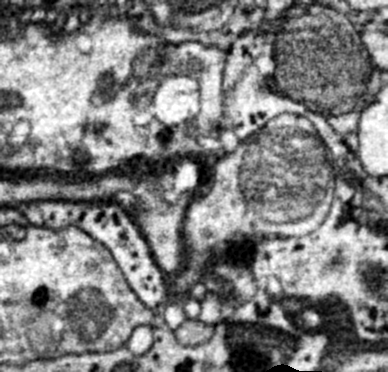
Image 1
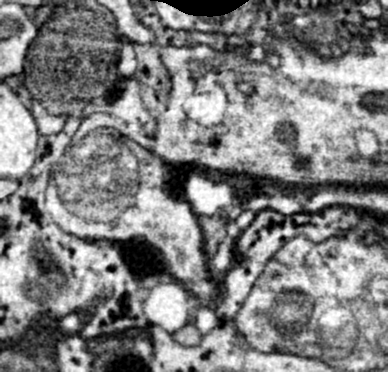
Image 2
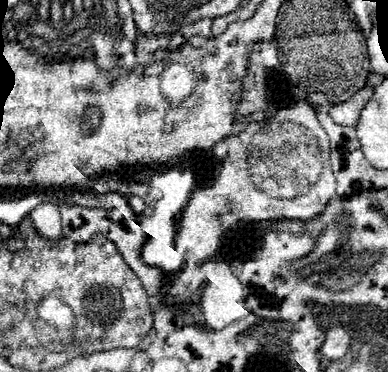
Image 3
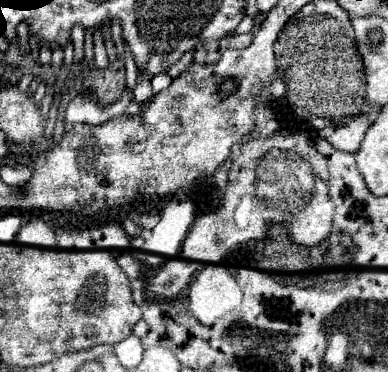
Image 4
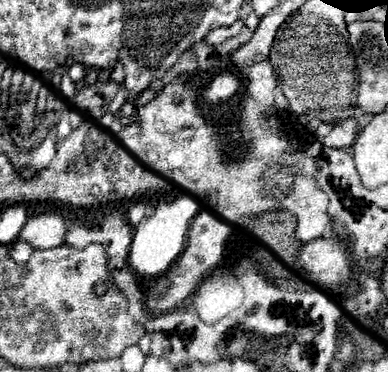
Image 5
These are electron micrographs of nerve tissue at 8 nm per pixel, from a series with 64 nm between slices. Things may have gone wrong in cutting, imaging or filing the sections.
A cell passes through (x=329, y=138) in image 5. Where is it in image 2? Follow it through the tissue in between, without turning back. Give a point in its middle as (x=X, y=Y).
(x=47, y=124)

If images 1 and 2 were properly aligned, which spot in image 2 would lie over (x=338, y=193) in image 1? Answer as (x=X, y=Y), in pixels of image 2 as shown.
(x=43, y=196)

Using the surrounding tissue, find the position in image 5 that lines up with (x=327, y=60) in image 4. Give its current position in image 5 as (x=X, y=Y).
(x=322, y=60)

